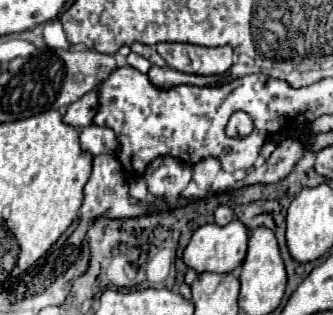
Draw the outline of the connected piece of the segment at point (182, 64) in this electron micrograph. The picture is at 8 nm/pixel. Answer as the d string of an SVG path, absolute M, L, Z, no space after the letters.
M157 43L157 53L171 69L195 75L219 75L233 65L233 49L191 43Z

